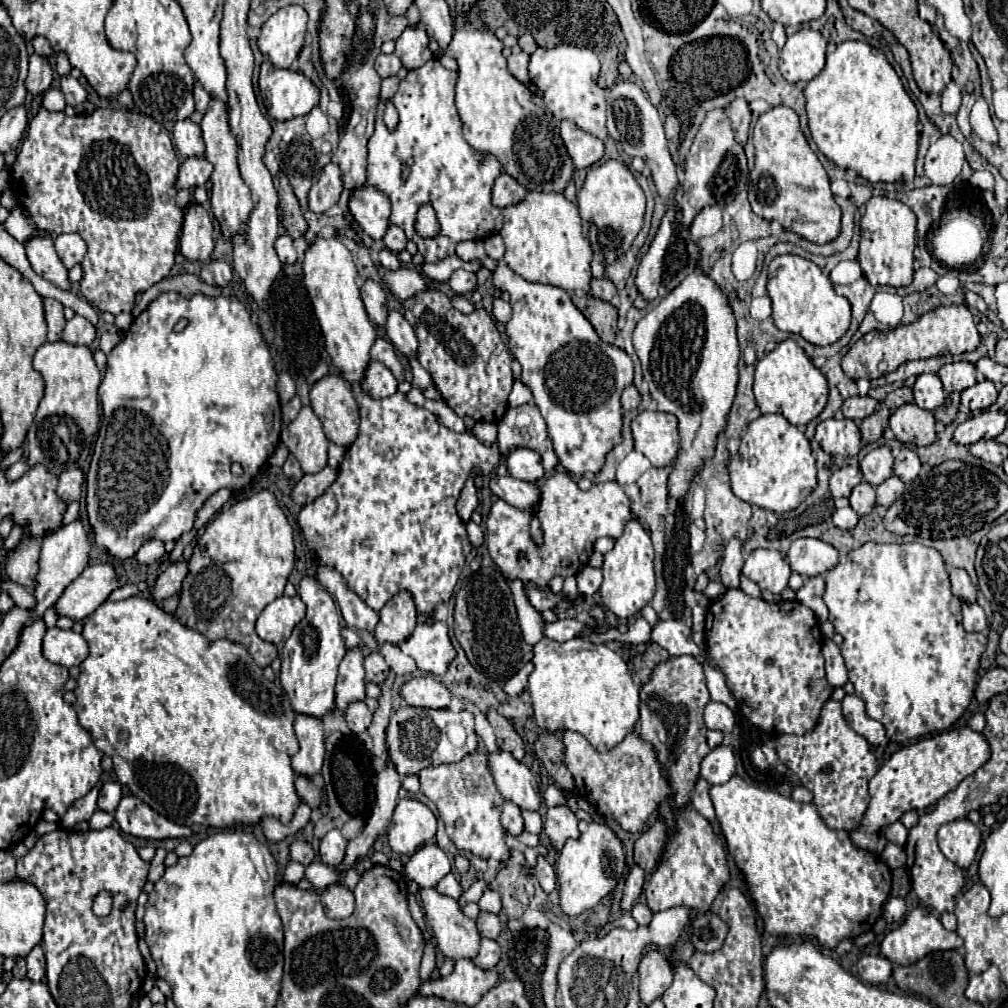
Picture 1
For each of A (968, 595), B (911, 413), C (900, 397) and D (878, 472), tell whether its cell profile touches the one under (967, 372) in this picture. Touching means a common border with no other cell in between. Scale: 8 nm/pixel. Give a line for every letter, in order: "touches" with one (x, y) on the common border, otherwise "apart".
A: apart
B: apart
C: apart
D: apart

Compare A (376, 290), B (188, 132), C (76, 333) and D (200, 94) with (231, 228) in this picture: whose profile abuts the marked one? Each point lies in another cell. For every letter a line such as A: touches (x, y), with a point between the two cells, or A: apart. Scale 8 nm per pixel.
A: apart
B: touches (202, 138)
C: apart
D: touches (207, 104)

